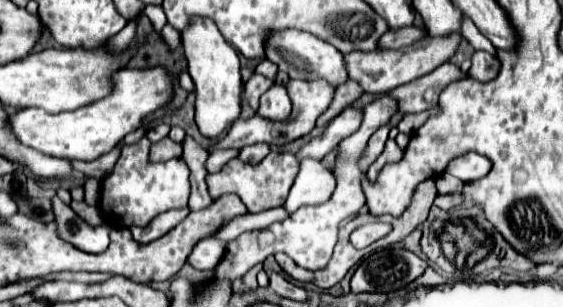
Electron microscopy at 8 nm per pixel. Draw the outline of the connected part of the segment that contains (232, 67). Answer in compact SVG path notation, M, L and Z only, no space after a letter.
M209 19L193 21L189 31L181 33L181 41L189 67L187 71L195 83L195 121L205 137L219 137L241 115L243 81L239 71L239 55Z

